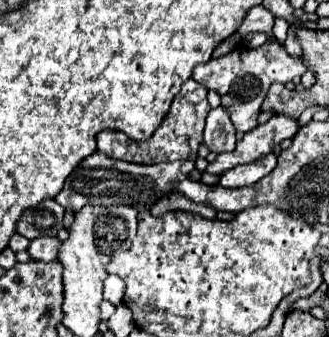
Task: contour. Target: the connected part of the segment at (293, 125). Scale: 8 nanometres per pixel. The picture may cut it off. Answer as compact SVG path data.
M273 115L267 123L257 125L253 131L247 131L243 139L237 143L235 151L221 153L207 165L207 173L221 175L227 169L241 165L241 163L253 163L265 155L269 155L269 149L279 145L283 139L293 137L299 131L297 121L285 119L285 115Z

